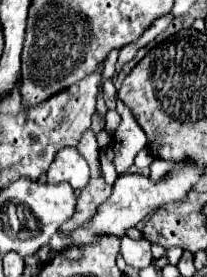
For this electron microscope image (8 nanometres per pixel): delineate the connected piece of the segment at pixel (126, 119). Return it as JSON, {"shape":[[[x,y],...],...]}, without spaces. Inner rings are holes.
{"shape":[[[117,101],[116,111],[121,115],[121,123],[111,137],[111,149],[115,153],[113,165],[117,169],[117,175],[123,175],[131,169],[137,155],[137,123],[133,121],[133,113],[129,111],[129,107],[121,101]]]}

